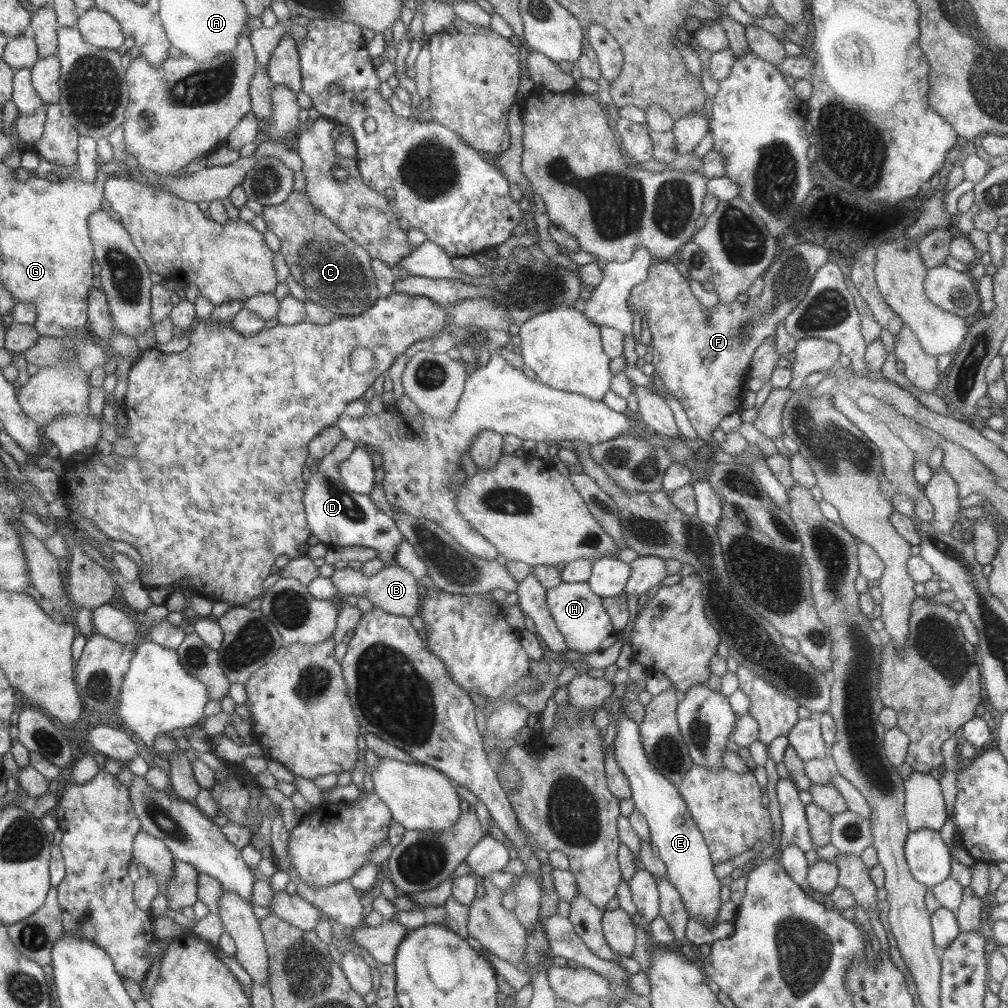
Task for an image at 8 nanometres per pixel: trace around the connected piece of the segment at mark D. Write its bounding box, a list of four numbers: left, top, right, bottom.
[304,437,403,567]

